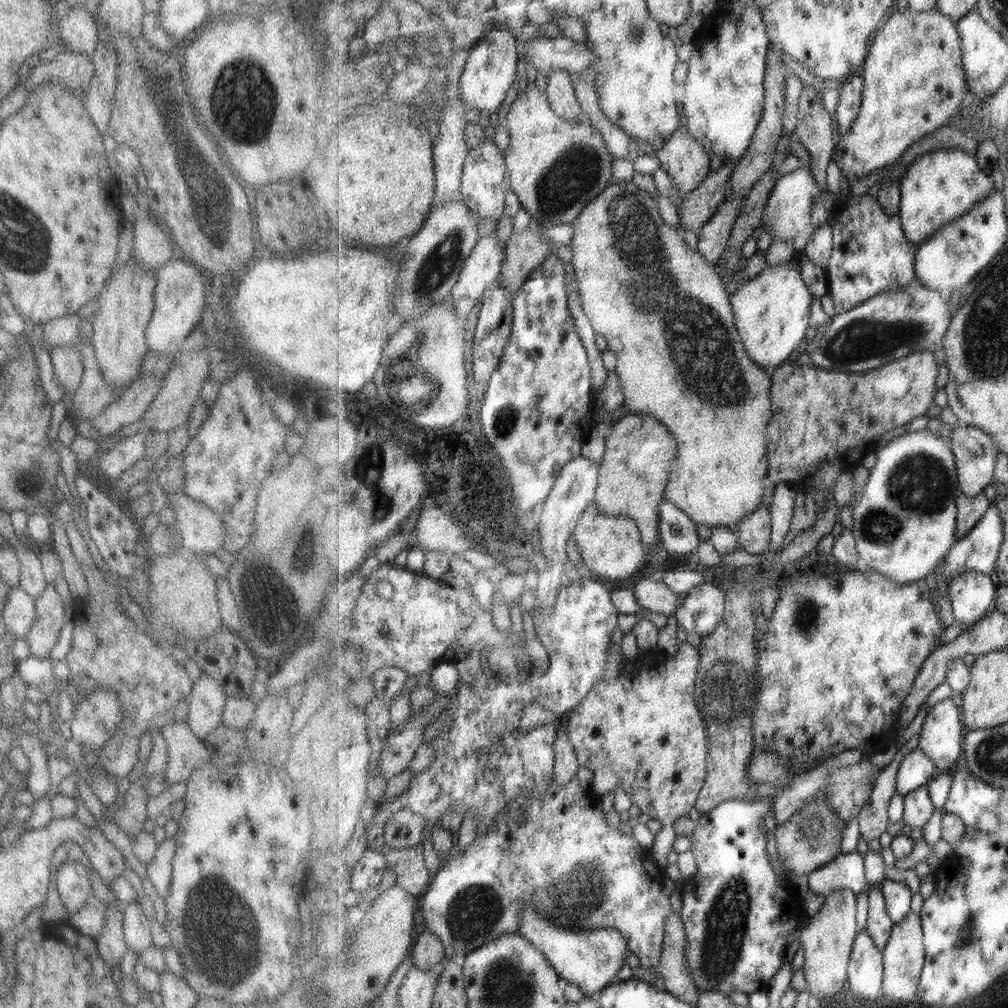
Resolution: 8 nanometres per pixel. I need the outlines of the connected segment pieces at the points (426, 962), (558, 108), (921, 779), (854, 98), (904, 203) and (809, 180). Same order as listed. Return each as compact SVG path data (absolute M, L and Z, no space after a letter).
M429 928L418 935L411 952L413 966L422 970L431 970L447 961L443 941Z
M554 70L548 77L545 92L550 99L550 106L559 117L574 122L586 118L577 96L575 96L575 88L571 84L569 71Z
M920 748L902 760L896 778L896 791L903 796L928 784L940 771Z
M851 75L843 80L843 85L839 88L839 101L836 107L836 122L840 135L850 131L855 119L859 116L863 91L863 77Z
M959 148L940 149L914 158L899 184L902 227L906 237L919 245L926 243L946 224L965 217L975 205L989 199L996 191L995 182L977 166L973 153Z
M801 165L795 171L779 177L777 180L775 189L769 197L762 225L774 232L772 235L775 242L777 240L792 240L794 255L798 255L807 248L814 230L827 223L827 218L832 216L831 211L834 208L833 194L828 190L821 191L810 168Z

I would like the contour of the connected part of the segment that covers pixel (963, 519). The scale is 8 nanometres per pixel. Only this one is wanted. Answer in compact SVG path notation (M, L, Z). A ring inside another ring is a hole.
M964 492L958 495L958 526L956 535L958 540L965 538L979 524L979 521L986 515L992 501L984 493L971 498Z

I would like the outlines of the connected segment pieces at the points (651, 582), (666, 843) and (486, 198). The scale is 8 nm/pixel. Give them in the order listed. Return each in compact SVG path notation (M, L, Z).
M657 574L655 578L641 580L634 590L638 603L645 610L659 612L668 617L675 614L679 596L669 584L665 584Z
M683 641L675 656L667 656L667 652L656 650L631 660L623 656L622 644L615 642L611 644L611 654L603 680L589 692L582 704L571 711L565 732L577 750L581 766L593 772L591 793L596 798L610 792L613 795L620 785L641 813L662 823L663 829L655 838L651 856L665 869L669 864L667 856L679 837L673 829L675 821L682 816L690 816L708 777L710 736L694 694L695 684L698 683L700 653L693 644Z
M489 139L485 143L473 147L464 165L464 176L461 184L462 198L467 207L478 214L480 219L493 218L498 222L505 210L505 193L507 193L506 157L501 148Z

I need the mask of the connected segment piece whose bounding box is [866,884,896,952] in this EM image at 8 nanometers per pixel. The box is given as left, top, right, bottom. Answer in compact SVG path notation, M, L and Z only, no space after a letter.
M871 884L868 891L870 906L866 929L875 941L875 944L880 948L880 951L884 952L896 923L888 913L884 890L879 888L878 884Z

